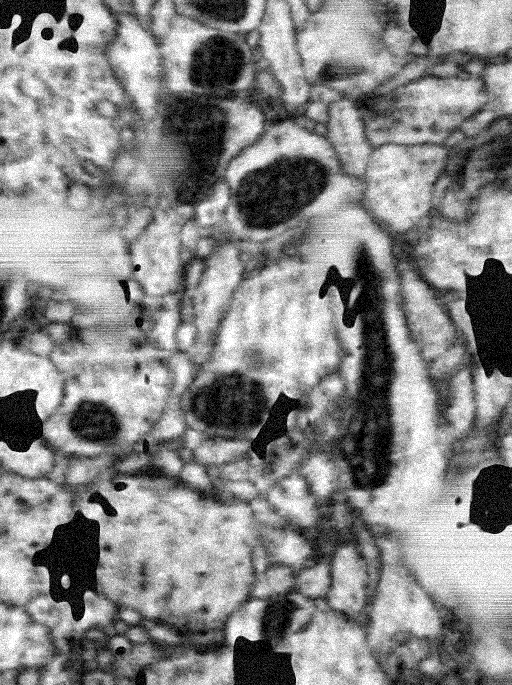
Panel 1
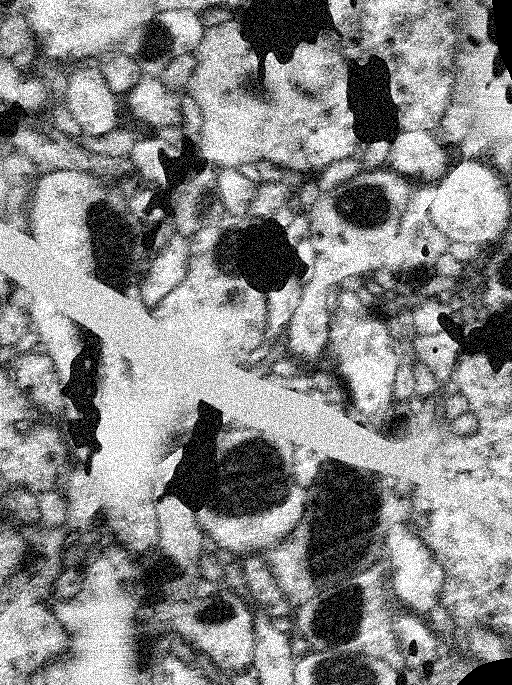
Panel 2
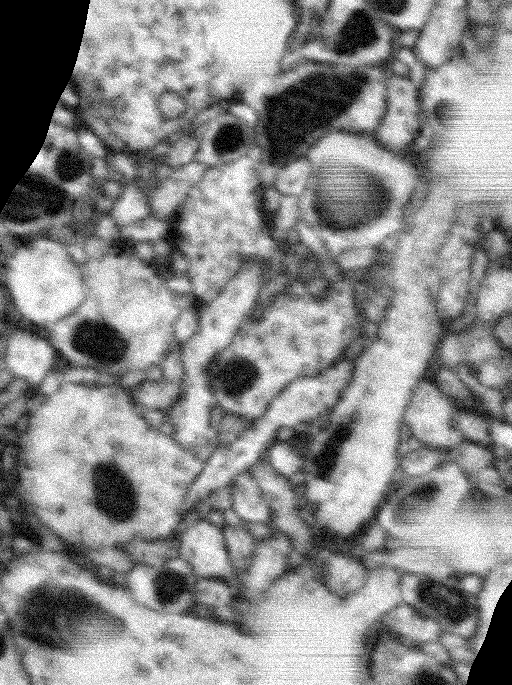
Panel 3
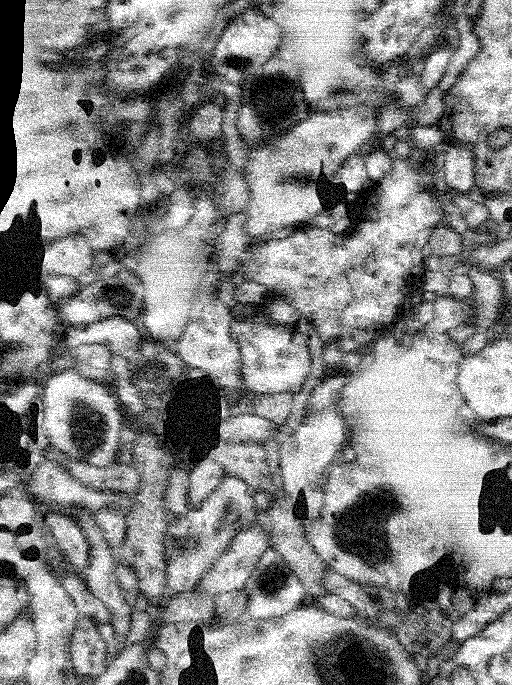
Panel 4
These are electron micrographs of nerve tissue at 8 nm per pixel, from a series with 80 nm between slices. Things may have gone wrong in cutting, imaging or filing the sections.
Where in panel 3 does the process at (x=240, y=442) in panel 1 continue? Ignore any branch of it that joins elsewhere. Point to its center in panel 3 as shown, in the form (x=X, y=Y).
(x=159, y=396)

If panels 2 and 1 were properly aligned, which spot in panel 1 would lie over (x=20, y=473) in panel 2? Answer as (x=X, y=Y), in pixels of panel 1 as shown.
(x=461, y=249)

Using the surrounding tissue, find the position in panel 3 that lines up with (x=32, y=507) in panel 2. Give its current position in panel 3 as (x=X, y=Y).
(x=505, y=305)

